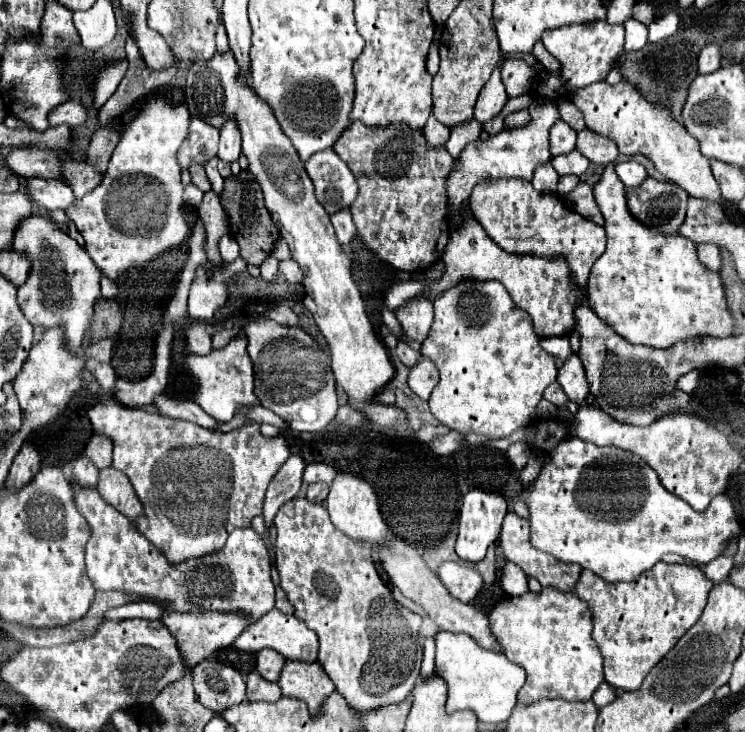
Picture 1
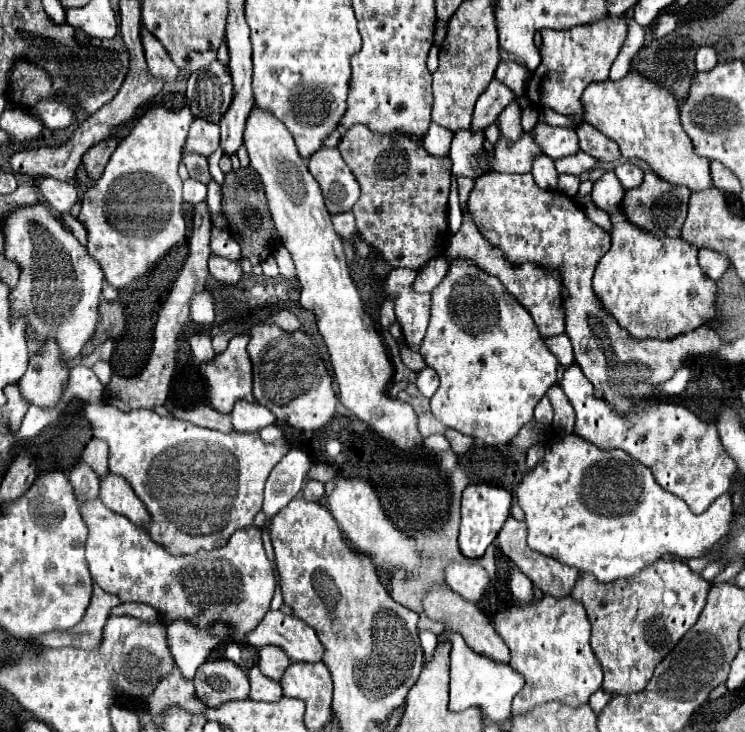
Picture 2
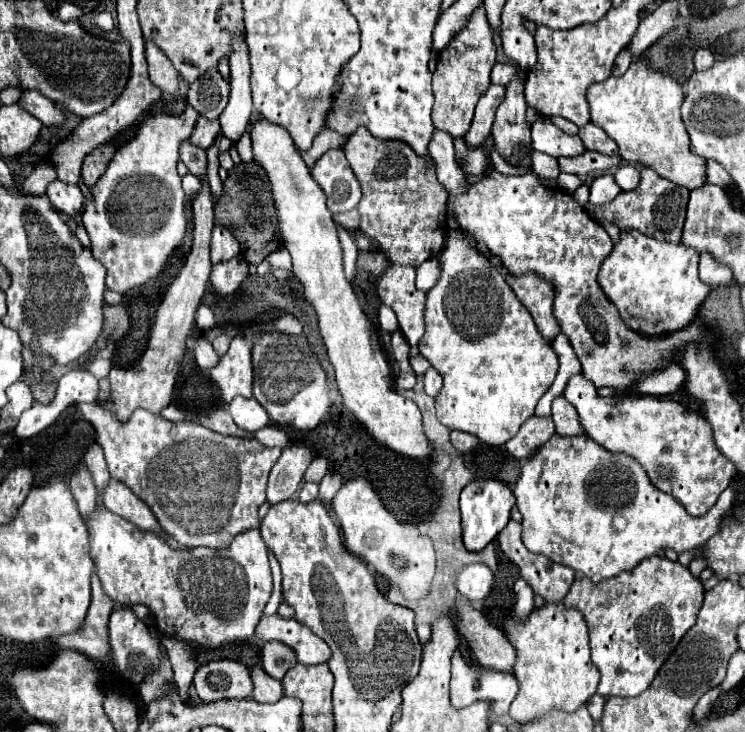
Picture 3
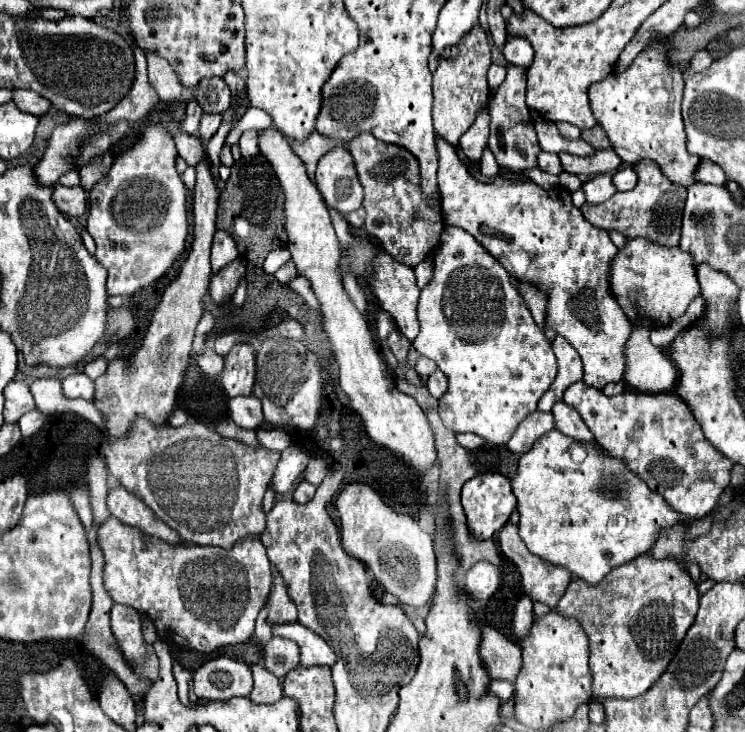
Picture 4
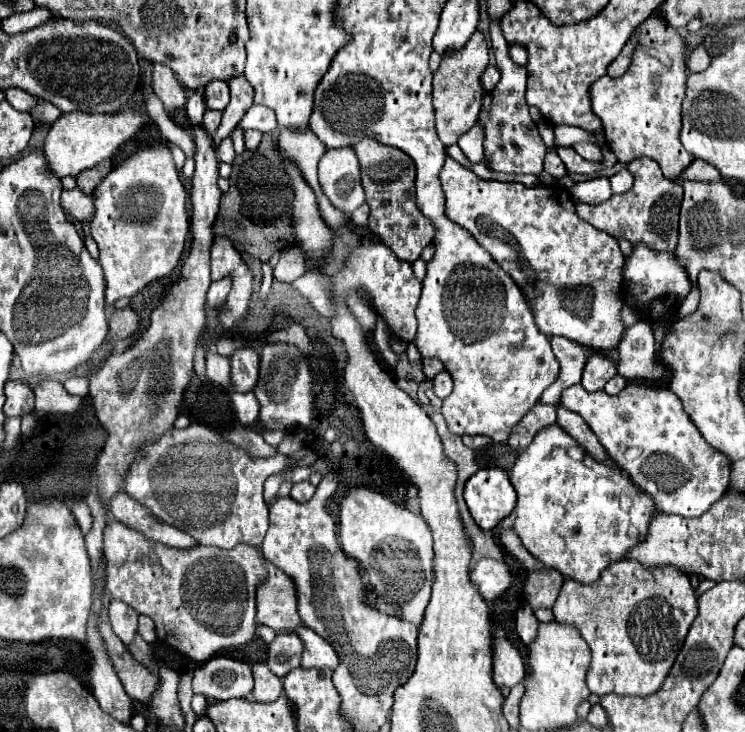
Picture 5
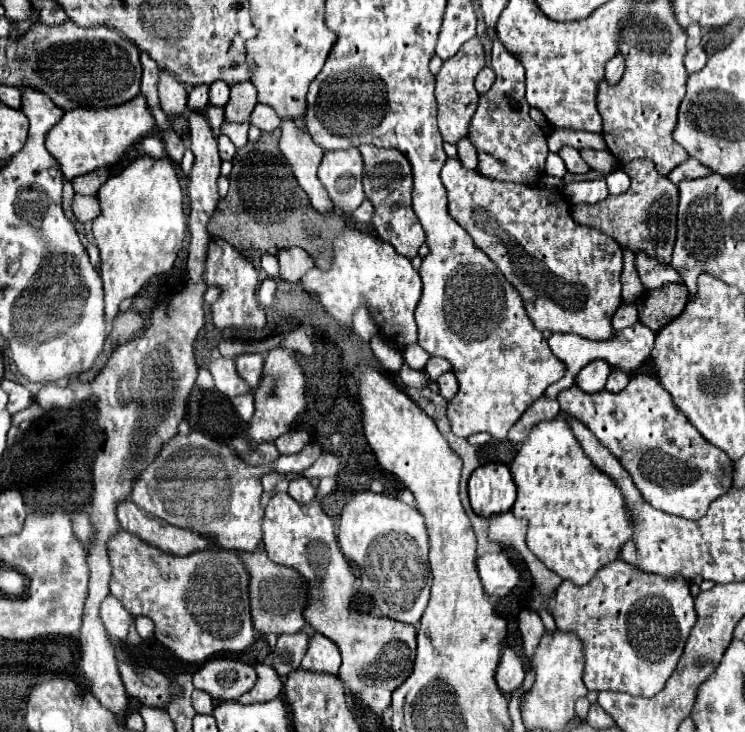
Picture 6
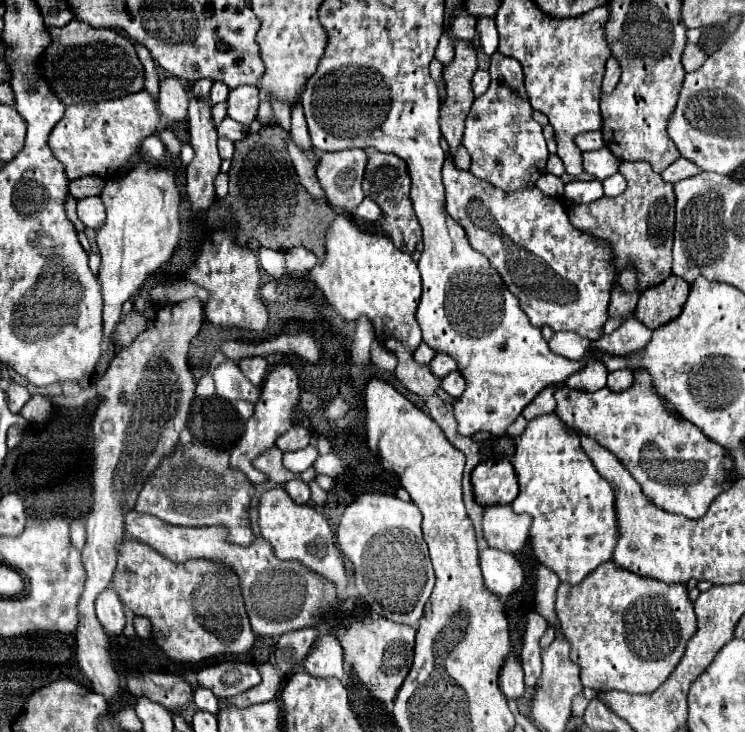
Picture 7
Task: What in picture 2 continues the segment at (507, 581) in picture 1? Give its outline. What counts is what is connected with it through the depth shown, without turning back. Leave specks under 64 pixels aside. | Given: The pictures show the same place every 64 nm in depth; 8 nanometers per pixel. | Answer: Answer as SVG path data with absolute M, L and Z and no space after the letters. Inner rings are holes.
M514 568L512 574L510 574L510 592L524 606L534 598L534 594L532 594L532 582L518 568Z

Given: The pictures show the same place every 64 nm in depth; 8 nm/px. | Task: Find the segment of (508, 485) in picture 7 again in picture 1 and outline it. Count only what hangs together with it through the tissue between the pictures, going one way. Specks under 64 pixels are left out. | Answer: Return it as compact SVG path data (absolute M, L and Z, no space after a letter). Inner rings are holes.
M472 488L468 494L464 494L462 502L464 504L462 504L462 510L460 510L460 532L458 532L458 540L456 540L456 554L462 560L480 562L486 556L486 548L500 534L502 520L508 514L508 502L504 500L502 494L486 492L486 490L480 490L480 488Z

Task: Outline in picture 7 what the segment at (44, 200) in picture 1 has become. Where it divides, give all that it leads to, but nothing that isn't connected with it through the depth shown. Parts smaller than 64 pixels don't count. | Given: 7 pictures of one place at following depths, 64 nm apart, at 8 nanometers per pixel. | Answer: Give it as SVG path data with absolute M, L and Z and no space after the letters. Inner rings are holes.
M90 196L84 200L78 200L78 218L84 222L90 230L100 230L106 222L106 212L100 196Z

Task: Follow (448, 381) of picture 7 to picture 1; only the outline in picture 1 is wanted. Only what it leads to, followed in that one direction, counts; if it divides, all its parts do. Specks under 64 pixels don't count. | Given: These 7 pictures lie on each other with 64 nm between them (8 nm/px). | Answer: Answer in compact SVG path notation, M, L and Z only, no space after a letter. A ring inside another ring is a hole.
M420 358L420 362L410 370L410 376L408 376L408 384L410 388L422 398L422 400L428 400L432 390L436 388L438 384L438 372L436 372L436 366L428 360L428 358Z

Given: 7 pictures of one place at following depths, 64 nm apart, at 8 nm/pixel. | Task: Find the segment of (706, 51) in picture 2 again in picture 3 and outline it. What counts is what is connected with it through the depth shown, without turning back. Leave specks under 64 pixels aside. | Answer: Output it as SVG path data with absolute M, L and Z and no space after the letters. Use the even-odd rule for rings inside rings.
M700 48L696 54L694 54L694 66L696 70L708 70L714 62L714 56L708 48Z

